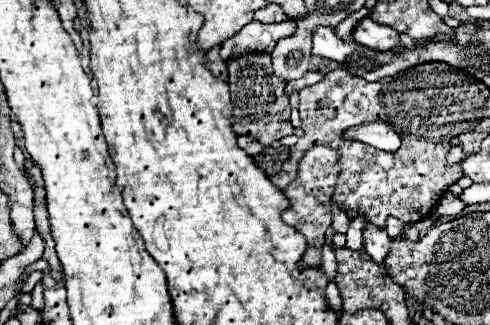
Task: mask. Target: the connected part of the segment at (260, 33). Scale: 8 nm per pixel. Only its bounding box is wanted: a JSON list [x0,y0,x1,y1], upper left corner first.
[222,20,296,60]

